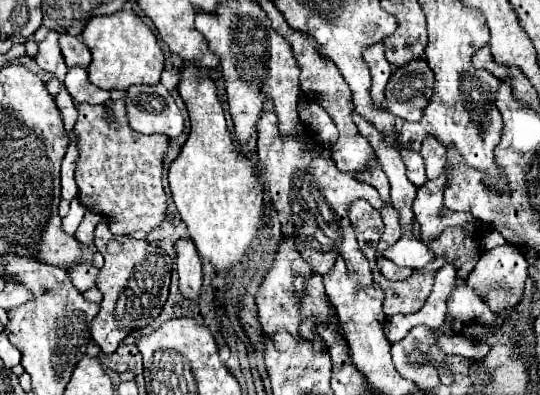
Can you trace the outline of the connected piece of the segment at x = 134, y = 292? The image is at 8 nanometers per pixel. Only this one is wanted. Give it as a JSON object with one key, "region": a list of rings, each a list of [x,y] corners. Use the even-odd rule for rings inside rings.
{"region":[[[98,223],[94,231],[94,245],[104,257],[104,267],[96,277],[96,287],[104,299],[100,303],[100,313],[92,321],[90,329],[94,343],[102,349],[102,353],[110,355],[132,329],[142,329],[160,315],[160,309],[168,299],[172,259],[164,249],[148,241],[138,241],[126,235],[112,235],[106,223]]]}

